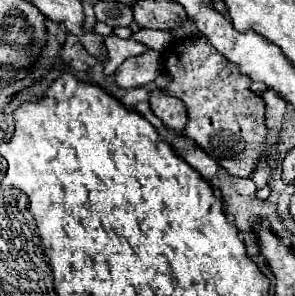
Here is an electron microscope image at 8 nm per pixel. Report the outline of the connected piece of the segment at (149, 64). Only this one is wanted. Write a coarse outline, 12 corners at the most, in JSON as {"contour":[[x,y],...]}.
{"contour":[[160,52],[128,58],[116,70],[116,84],[136,88],[162,72]]}

